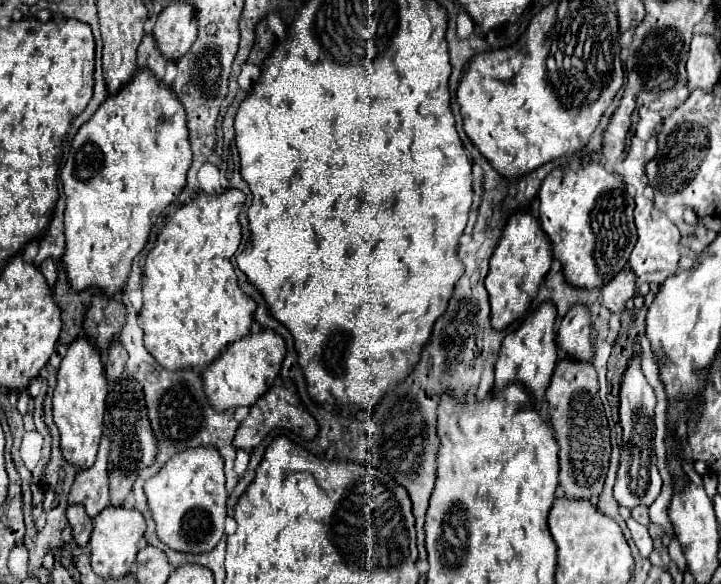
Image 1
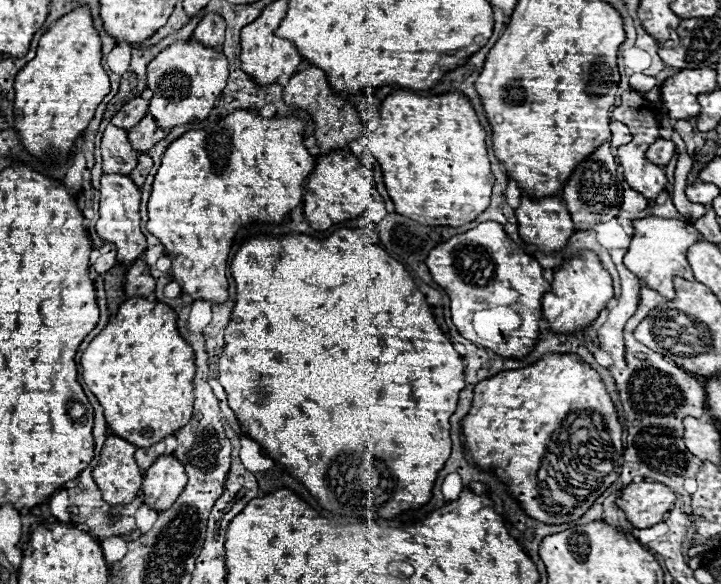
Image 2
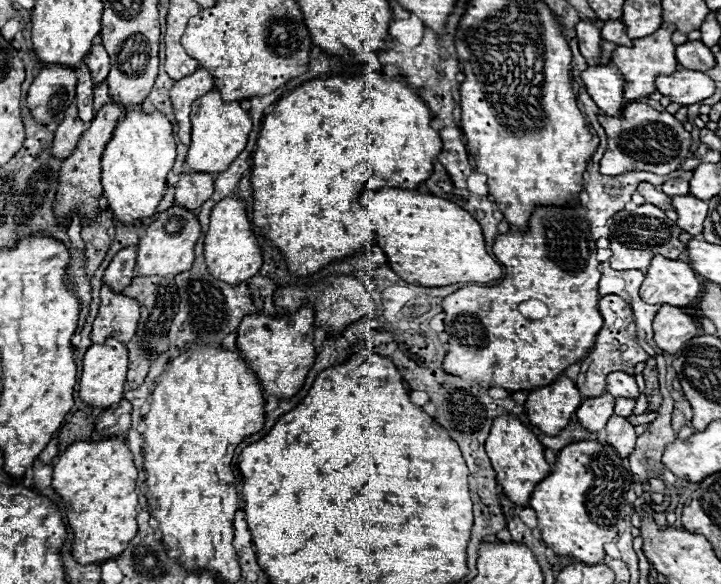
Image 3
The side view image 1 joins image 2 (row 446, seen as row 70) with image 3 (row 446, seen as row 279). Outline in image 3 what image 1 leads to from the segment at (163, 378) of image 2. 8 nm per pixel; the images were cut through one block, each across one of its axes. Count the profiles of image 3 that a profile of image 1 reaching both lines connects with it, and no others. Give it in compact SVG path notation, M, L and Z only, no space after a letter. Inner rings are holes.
M114 436L100 442L76 440L54 462L52 488L64 502L66 518L74 532L72 554L78 562L102 564L108 558L116 558L134 538L138 530L136 480L138 470L134 456L130 448Z

